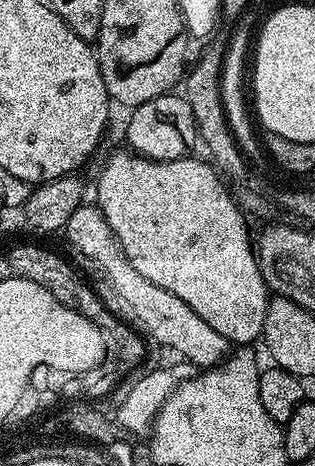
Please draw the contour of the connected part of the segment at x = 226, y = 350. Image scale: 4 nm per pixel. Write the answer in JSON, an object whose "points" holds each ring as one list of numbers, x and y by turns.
{"points":[[80,206,74,210,66,224,66,234,68,242,85,259,92,260,97,267,103,268,112,290,123,299,124,306,135,315,134,323,138,331,152,345,160,344,161,347,176,352,176,357,195,365,199,370,215,368,227,359,233,348,231,341,217,334,217,330,213,330,213,326,209,326,205,318,201,318,189,306,185,306,185,302,181,302,177,294,169,290,161,290,161,286,153,286,149,278,141,278,139,271,133,270,133,262,125,258,121,246,115,243,115,237,107,229,107,223,103,221,103,215,98,207]]}

